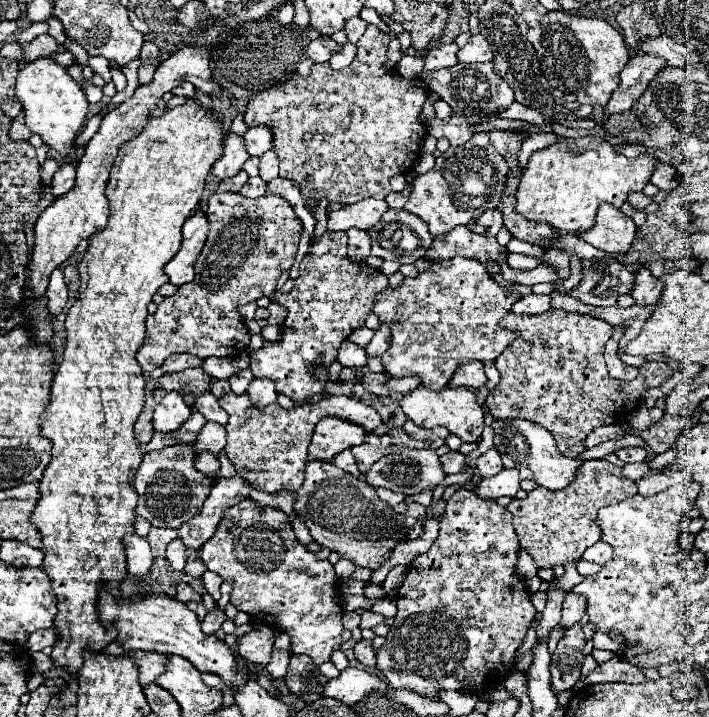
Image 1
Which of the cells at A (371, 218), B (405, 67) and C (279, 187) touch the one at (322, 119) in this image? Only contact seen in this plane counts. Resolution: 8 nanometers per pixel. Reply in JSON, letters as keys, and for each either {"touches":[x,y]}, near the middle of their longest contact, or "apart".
{"A":{"touches":[364,199]},"B":{"touches":[404,77]},"C":{"touches":[296,182]}}

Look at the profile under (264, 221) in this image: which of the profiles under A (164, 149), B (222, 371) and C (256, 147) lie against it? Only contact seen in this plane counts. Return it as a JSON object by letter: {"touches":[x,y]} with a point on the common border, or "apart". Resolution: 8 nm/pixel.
{"A":{"touches":[141,345]},"B":{"touches":[225,357]},"C":"apart"}

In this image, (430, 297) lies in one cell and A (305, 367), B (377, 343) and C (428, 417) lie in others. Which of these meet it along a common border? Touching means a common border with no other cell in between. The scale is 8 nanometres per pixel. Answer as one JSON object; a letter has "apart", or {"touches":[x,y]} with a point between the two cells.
{"A":{"touches":[376,297]},"B":{"touches":[390,337]},"C":{"touches":[433,389]}}

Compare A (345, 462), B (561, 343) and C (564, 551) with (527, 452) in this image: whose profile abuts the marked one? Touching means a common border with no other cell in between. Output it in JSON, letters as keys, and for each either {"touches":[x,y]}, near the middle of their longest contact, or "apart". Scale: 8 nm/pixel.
{"A":"apart","B":{"touches":[545,429]},"C":{"touches":[565,486]}}

